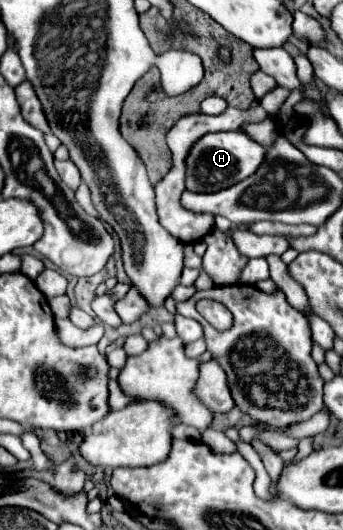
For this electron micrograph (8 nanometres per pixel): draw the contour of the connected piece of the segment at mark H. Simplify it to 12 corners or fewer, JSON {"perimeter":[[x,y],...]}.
{"perimeter":[[242,131],[204,135],[188,191],[214,193],[256,173],[262,147]]}

